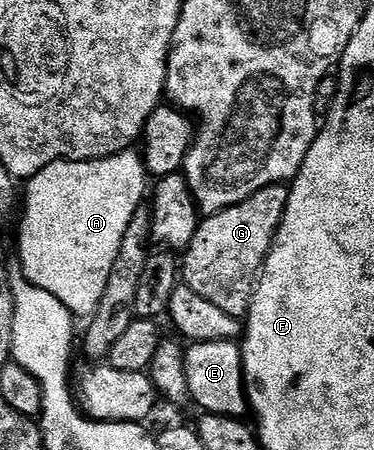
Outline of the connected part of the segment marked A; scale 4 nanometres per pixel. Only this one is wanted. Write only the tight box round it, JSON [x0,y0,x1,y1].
[17,150,146,317]

